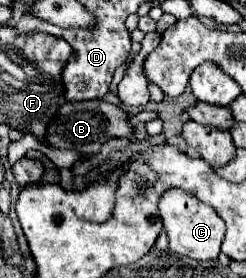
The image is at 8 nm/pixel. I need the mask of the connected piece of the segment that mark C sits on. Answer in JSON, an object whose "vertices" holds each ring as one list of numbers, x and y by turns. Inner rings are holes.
{"vertices":[[168,188,160,196,158,210,160,210,160,218,164,222,164,230,168,234,172,252,184,254,194,260,216,260,218,258,226,228,224,228,222,218,216,216,216,212,208,204,200,202,198,198,192,198,192,194,188,194,186,190]]}

